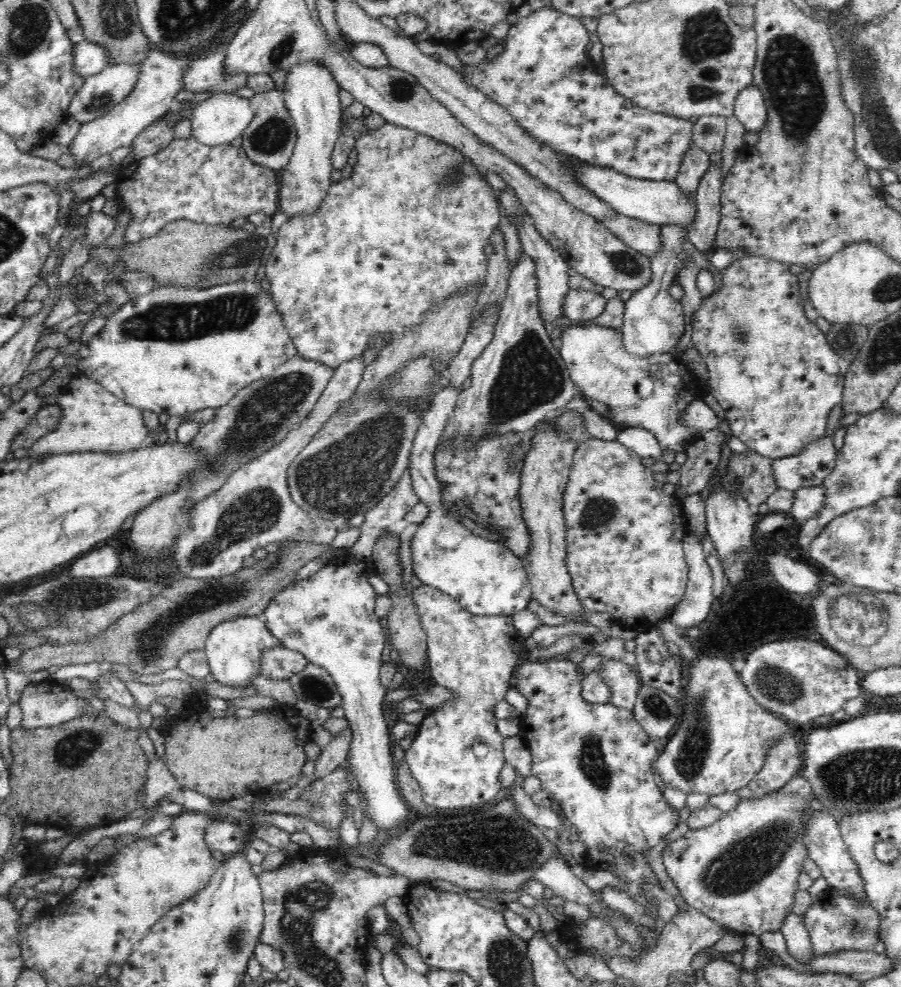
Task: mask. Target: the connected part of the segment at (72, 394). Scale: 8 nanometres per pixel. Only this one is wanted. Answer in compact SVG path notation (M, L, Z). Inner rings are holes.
M78 373L78 380L71 382L58 393L58 404L63 408L63 418L59 428L39 439L28 451L28 456L42 454L64 454L77 450L132 450L132 446L146 445L150 431L143 421L143 412L136 407L120 401L117 396L108 393L104 387Z

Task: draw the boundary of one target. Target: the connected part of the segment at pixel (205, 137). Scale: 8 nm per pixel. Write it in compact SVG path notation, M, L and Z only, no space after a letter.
M215 93L196 103L191 118L191 136L208 145L230 143L243 136L256 111L249 98L236 93Z

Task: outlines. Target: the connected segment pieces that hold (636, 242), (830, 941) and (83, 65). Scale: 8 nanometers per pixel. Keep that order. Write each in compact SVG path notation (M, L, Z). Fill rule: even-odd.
M622 214L614 218L600 220L612 233L618 235L626 245L640 254L651 258L656 256L662 248L662 227L638 219L626 217Z
M830 888L815 898L812 909L805 915L804 923L811 935L813 948L820 957L845 951L870 951L879 941L880 915L870 902L860 907L856 901L842 897Z
M82 41L75 44L74 69L86 78L111 65L111 54L100 43Z

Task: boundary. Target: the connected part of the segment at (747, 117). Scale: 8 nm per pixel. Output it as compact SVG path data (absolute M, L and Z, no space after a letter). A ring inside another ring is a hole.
M756 85L744 88L734 104L734 115L742 122L748 132L759 134L768 122L768 111L765 106L763 93Z

